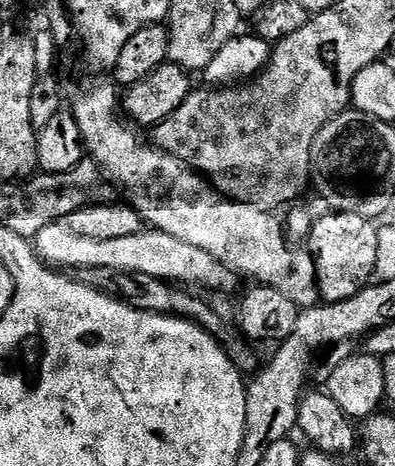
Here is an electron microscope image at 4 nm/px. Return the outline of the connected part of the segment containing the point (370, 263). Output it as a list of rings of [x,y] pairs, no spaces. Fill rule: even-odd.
[[[326,212],[311,225],[308,249],[318,281],[318,297],[323,303],[347,302],[356,292],[371,285],[376,268],[378,226],[371,219],[355,214]]]

